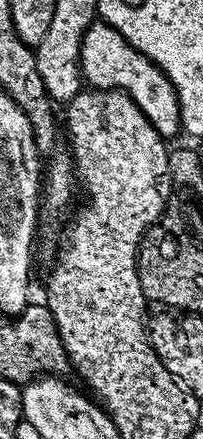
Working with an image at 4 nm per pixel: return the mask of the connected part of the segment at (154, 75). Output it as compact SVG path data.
M96 21L83 32L79 54L79 70L86 86L101 91L124 91L149 117L149 121L164 137L180 134L181 108L175 87L166 73L138 51L126 34L107 23Z

